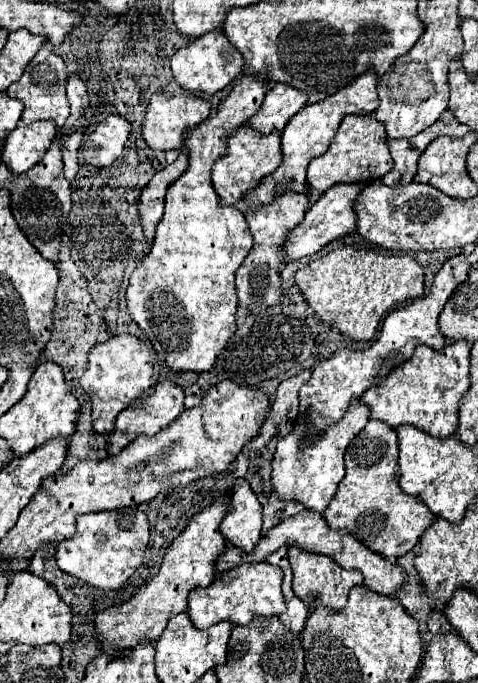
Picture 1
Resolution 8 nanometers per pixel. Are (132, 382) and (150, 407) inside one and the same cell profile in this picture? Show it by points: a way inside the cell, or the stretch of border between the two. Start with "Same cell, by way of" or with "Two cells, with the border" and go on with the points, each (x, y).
Two cells, with the border (108, 435), (114, 430), (117, 416), (130, 405), (148, 398), (150, 393), (155, 391), (160, 380)

